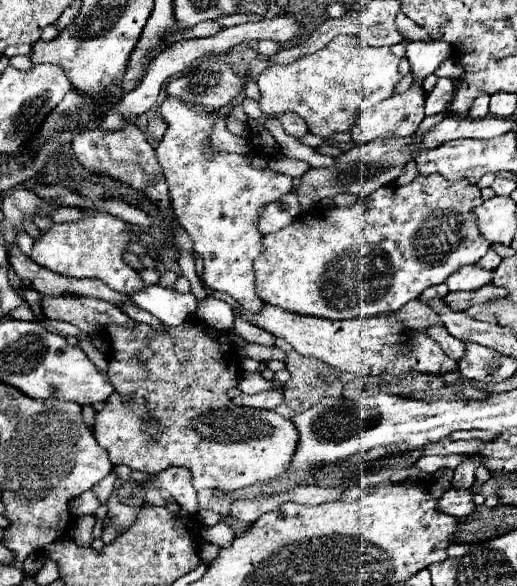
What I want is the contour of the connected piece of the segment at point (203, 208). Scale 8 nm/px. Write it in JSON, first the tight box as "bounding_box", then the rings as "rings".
{"bounding_box":[156,96,292,312],"rings":[[[166,96],[160,104],[160,116],[168,124],[168,130],[162,138],[162,142],[156,148],[156,158],[164,170],[164,178],[170,190],[172,208],[182,224],[182,228],[188,232],[188,236],[194,242],[194,252],[202,256],[204,260],[204,276],[202,282],[212,290],[222,290],[230,294],[240,306],[256,312],[262,306],[262,300],[256,296],[254,290],[254,260],[262,254],[262,232],[258,230],[258,218],[266,204],[278,200],[282,194],[292,190],[292,178],[286,174],[278,174],[270,170],[268,166],[258,170],[252,164],[252,156],[248,154],[228,154],[228,152],[214,152],[210,144],[212,136],[212,114],[204,110],[200,104],[188,104],[180,98]]]}

